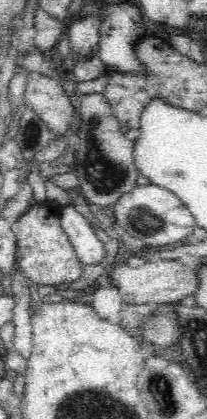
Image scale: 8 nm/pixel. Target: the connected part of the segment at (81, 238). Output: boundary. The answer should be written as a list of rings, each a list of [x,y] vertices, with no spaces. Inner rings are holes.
[[[67,205],[61,209],[59,222],[71,241],[76,257],[84,266],[96,265],[104,259],[103,243],[74,206]]]

